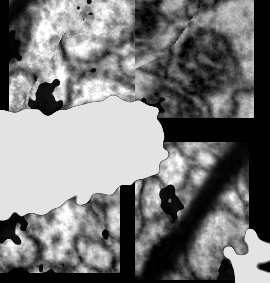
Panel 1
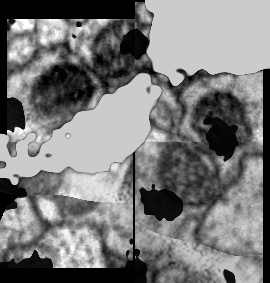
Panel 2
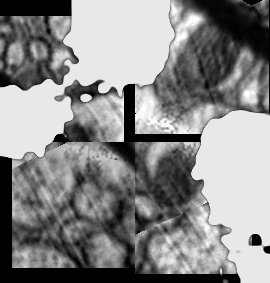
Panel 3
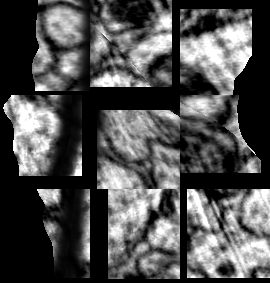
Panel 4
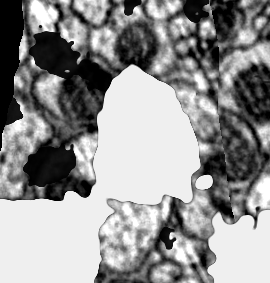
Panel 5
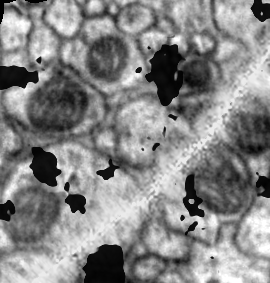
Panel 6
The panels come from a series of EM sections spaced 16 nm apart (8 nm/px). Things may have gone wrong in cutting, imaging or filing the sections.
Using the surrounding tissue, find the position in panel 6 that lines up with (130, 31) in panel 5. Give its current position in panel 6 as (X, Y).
(101, 43)

